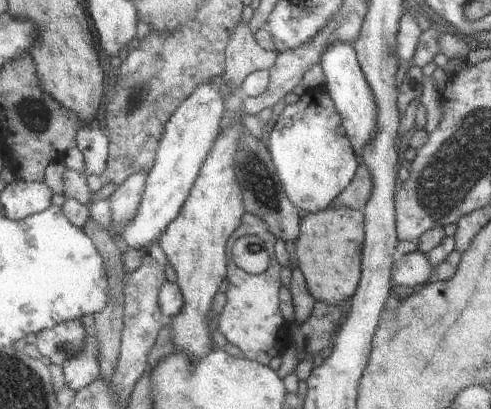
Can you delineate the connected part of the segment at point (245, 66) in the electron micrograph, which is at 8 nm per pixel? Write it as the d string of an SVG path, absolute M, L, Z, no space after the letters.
M238 22L226 50L225 76L230 78L234 92L237 90L240 93L240 84L251 72L261 69L269 71L277 55L275 51L266 51L259 46L248 22Z

